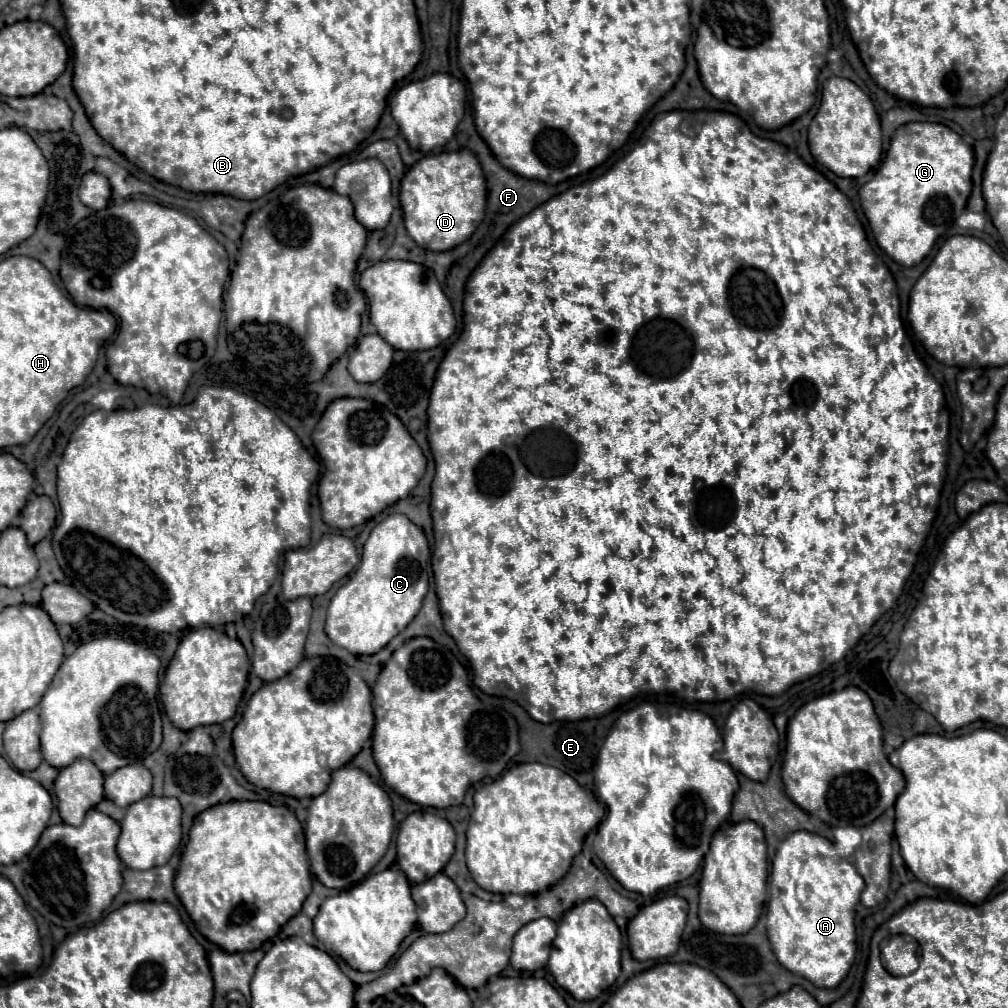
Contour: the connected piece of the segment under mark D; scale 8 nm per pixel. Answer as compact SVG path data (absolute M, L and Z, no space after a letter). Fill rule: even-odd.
M466 149L420 159L404 175L404 193L400 189L400 205L408 235L422 249L448 251L464 243L484 219L486 209L486 183L478 159Z

